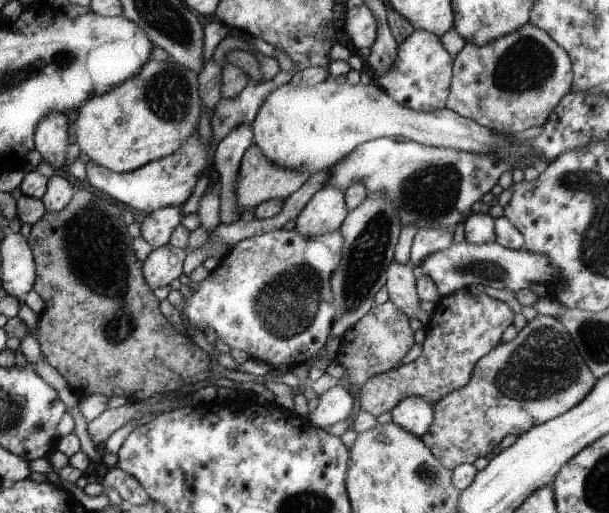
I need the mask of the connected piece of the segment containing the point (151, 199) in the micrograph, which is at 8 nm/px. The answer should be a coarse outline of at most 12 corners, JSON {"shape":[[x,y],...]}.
{"shape":[[212,138],[118,173],[89,159],[86,178],[131,209],[183,205],[205,173]]}

